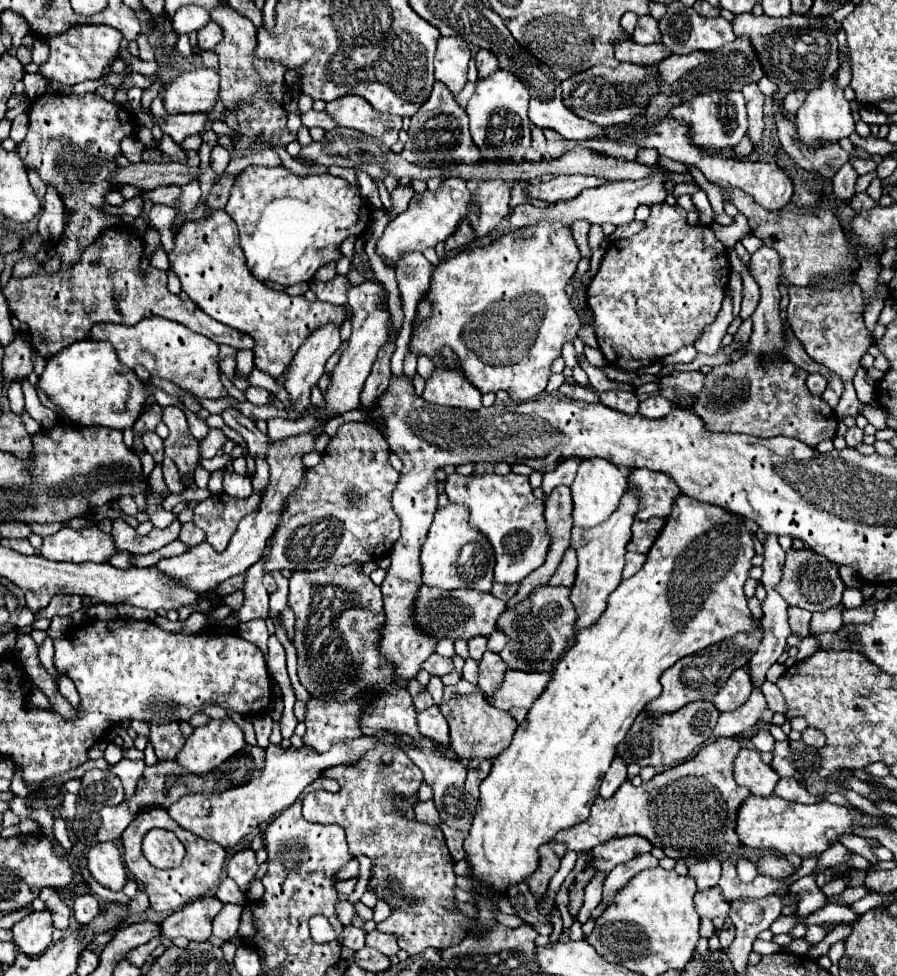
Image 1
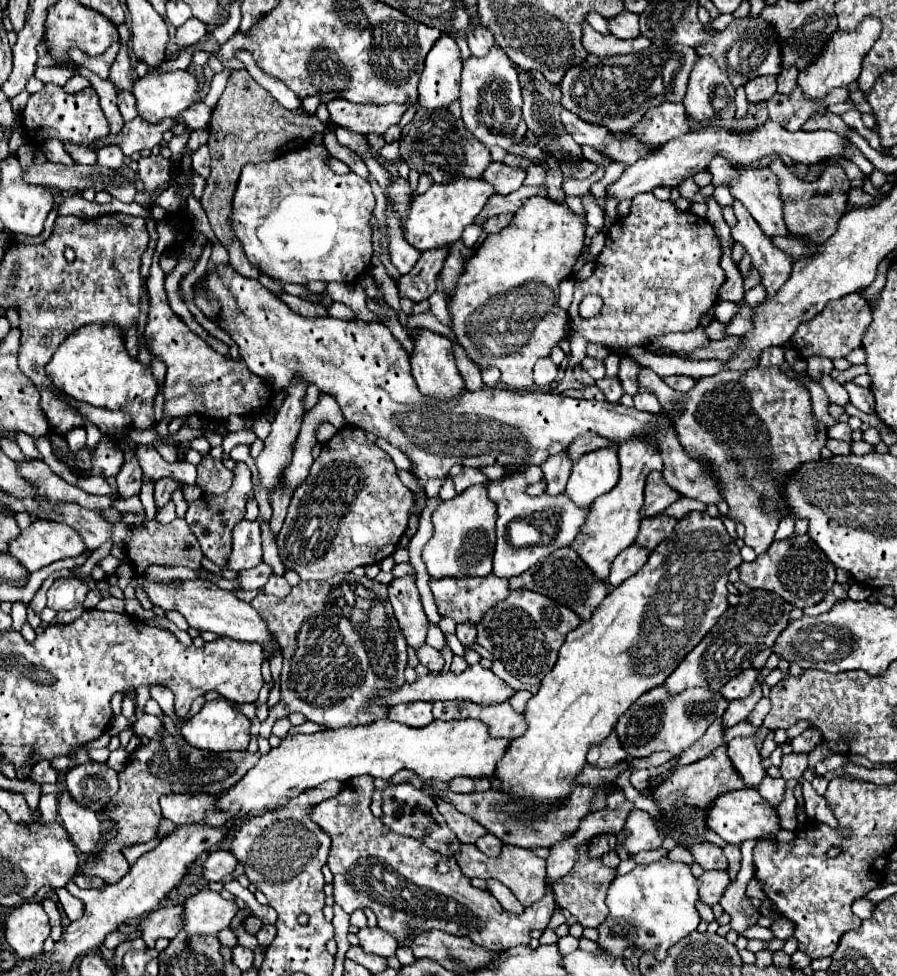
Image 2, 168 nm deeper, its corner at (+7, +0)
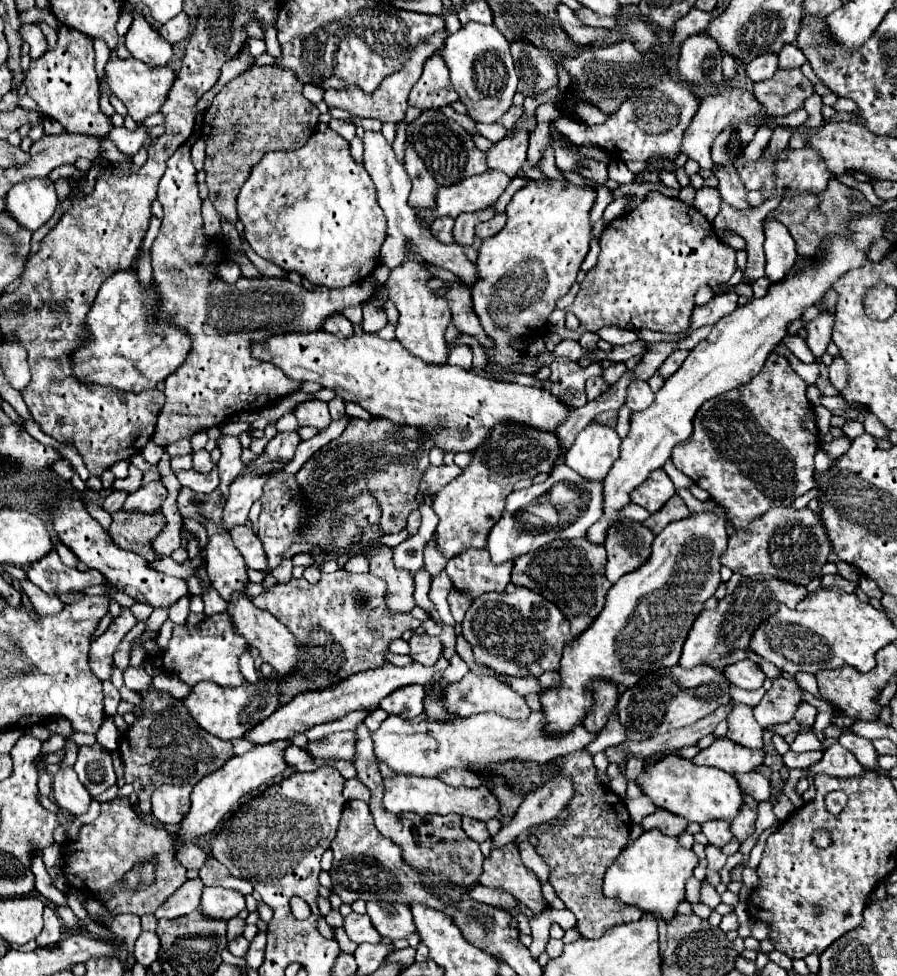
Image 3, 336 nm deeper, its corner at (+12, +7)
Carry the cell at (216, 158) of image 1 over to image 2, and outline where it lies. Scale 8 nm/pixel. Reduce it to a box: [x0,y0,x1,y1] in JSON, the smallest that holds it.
[193,145,211,179]

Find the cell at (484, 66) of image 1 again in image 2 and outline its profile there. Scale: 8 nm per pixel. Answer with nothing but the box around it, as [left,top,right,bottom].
[467,25,493,57]

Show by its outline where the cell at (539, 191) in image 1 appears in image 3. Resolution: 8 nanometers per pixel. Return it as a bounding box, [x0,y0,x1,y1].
[454,208,494,246]

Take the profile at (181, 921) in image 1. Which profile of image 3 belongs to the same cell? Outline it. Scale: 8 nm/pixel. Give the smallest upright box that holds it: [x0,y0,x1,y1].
[200,886,246,920]

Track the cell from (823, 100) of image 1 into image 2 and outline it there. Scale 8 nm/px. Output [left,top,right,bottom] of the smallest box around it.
[799,17,881,115]

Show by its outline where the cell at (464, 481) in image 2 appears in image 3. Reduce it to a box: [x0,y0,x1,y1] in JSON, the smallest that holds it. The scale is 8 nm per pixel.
[420,464,462,494]

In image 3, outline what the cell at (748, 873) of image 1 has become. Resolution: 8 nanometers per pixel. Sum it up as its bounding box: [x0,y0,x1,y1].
[625,794,658,824]

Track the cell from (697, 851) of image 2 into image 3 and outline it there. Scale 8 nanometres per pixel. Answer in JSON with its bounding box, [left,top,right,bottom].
[702,820,732,848]

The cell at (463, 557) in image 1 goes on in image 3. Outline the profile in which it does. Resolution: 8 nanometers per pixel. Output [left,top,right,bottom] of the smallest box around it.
[432,422,562,558]

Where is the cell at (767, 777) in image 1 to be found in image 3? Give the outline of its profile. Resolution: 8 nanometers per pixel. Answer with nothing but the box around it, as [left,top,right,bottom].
[726,702,764,750]

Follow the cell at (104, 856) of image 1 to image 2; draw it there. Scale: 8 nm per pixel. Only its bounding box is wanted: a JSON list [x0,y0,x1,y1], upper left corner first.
[59,791,101,857]

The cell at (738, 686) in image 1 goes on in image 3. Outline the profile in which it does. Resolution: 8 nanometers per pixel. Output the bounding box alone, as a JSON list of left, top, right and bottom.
[724,660,766,690]

